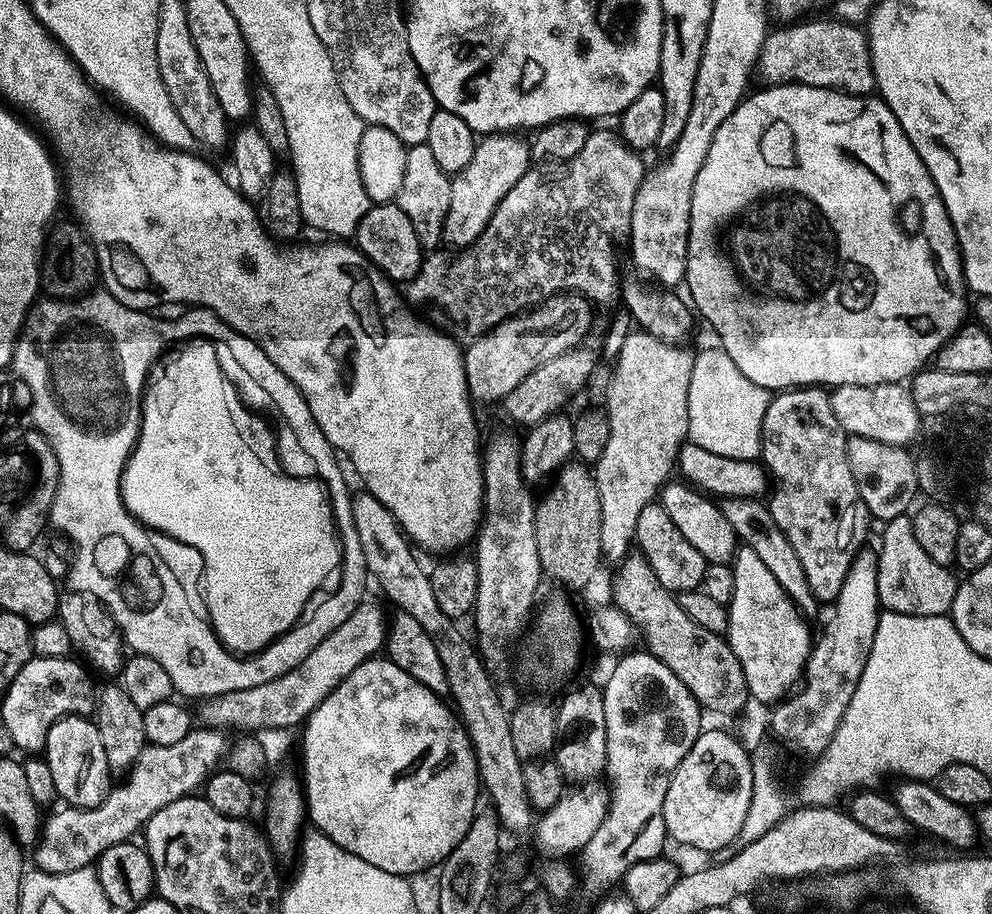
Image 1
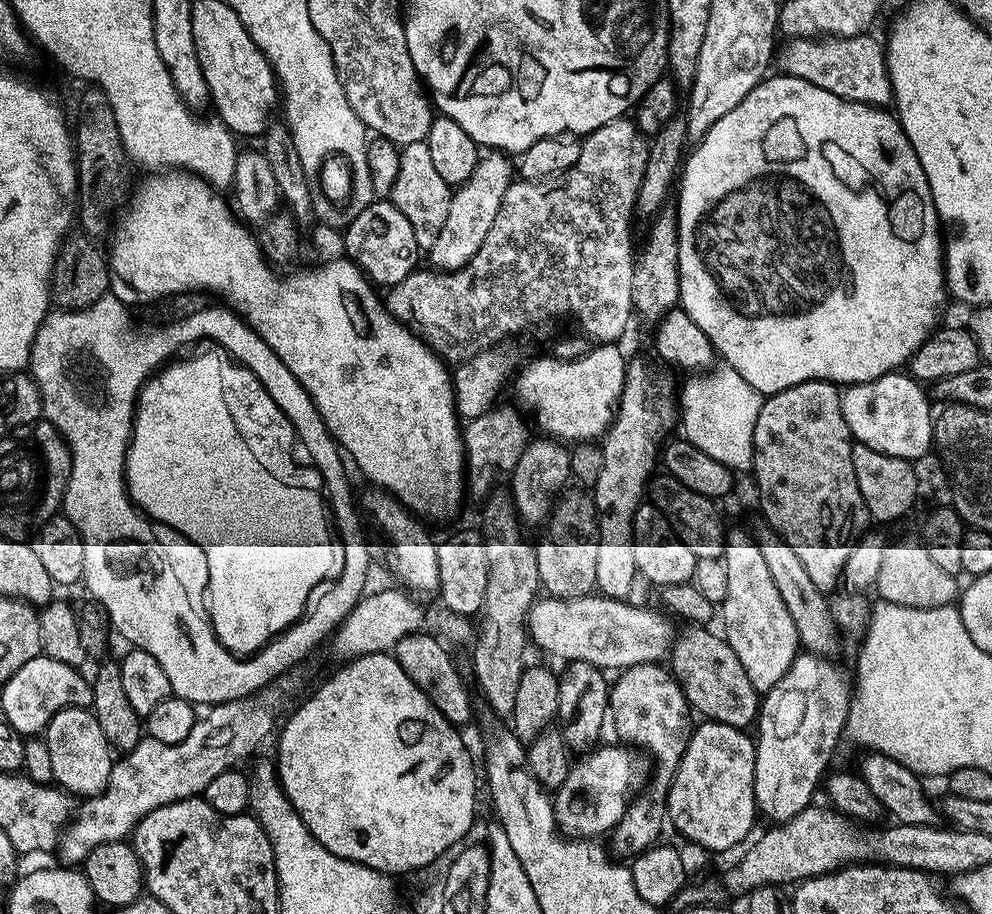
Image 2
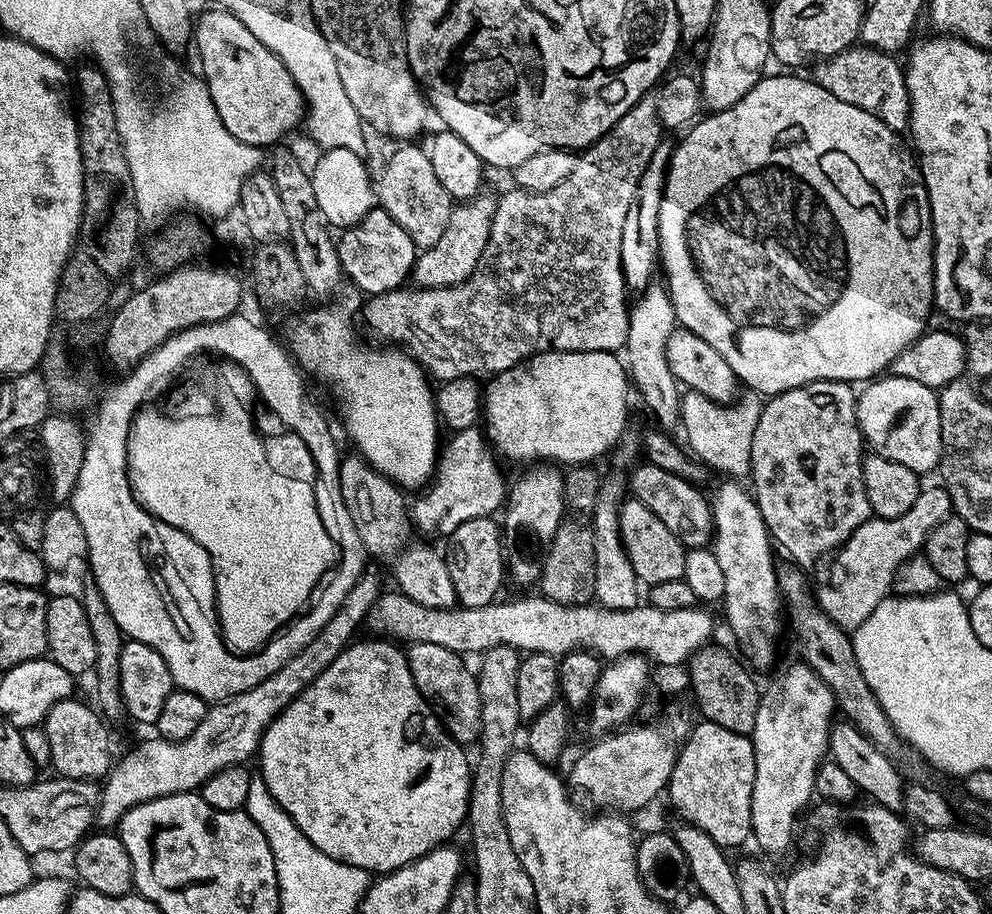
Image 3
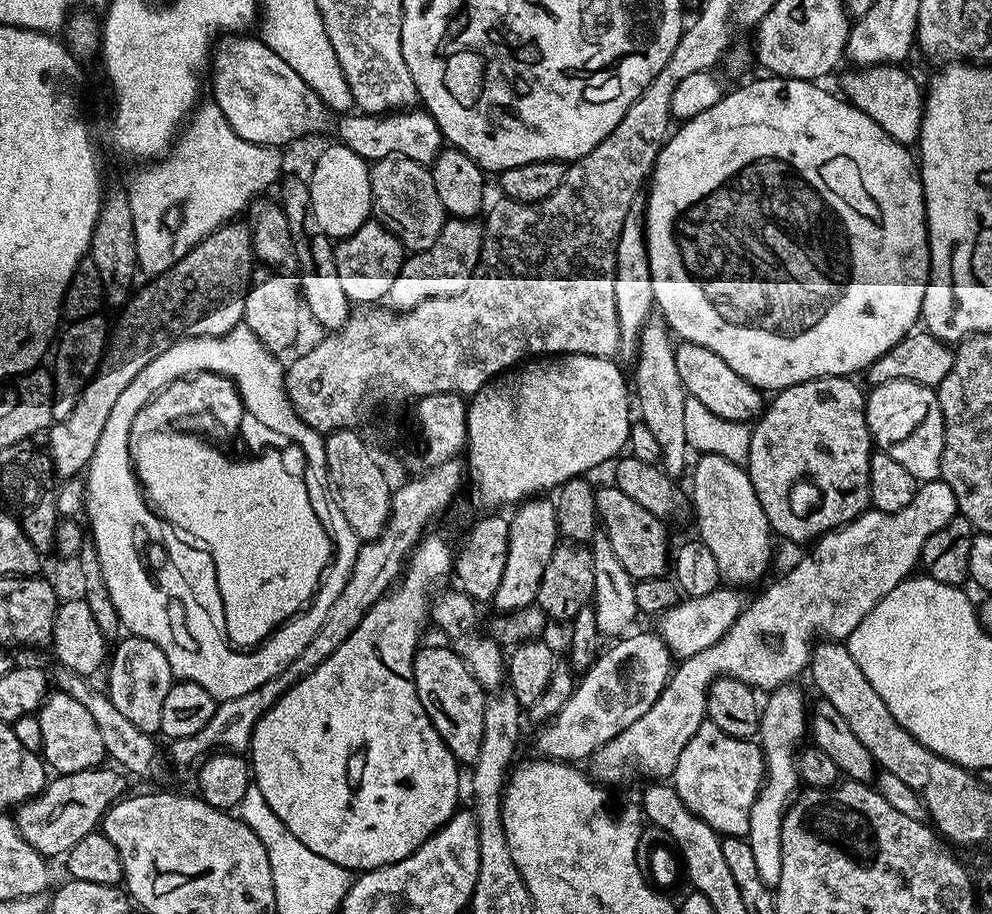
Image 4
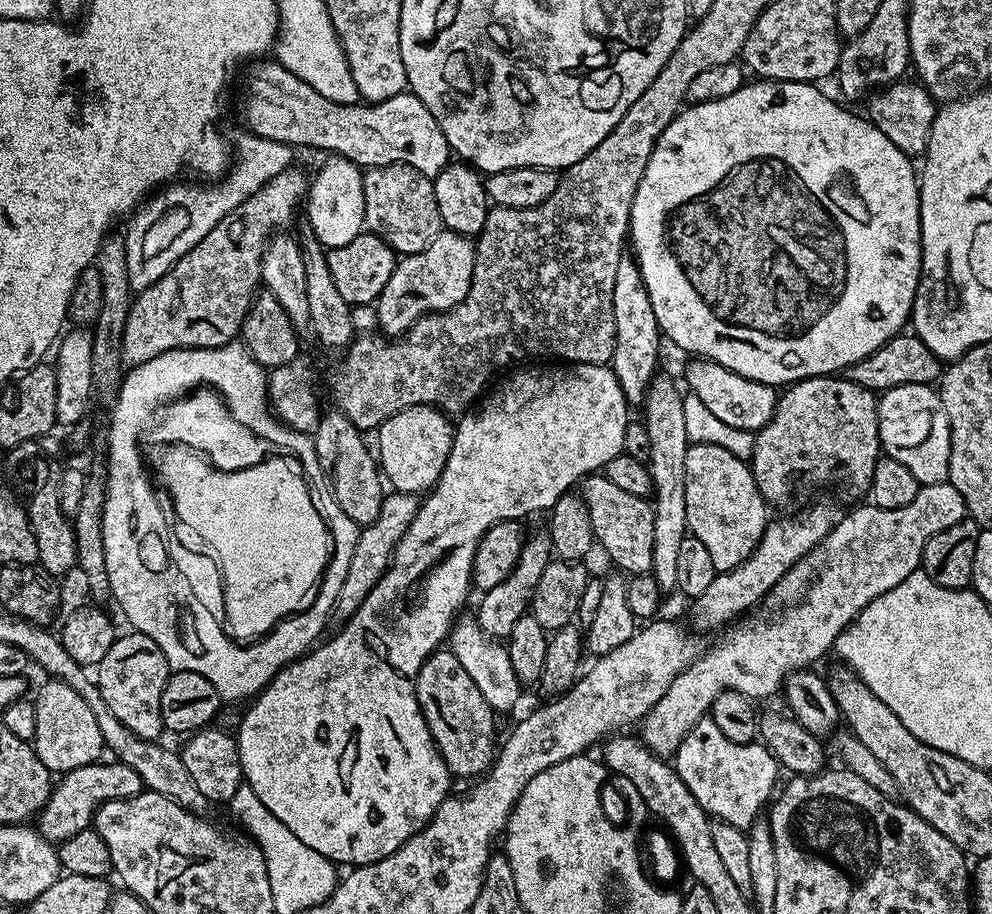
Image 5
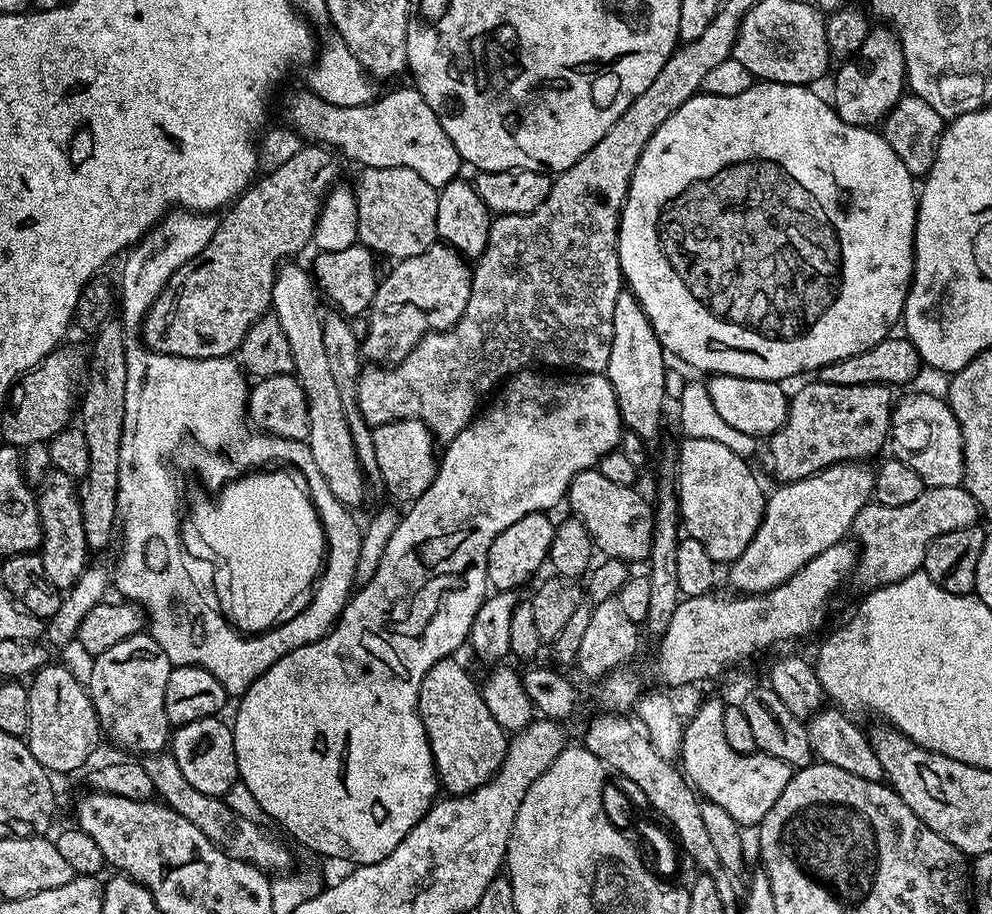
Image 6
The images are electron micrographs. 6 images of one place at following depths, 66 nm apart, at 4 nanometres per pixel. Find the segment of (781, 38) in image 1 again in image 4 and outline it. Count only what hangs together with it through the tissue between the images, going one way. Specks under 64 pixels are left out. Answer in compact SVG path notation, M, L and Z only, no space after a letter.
M879 64L873 68L853 67L848 70L852 72L841 78L839 91L843 99L862 110L862 114L874 118L874 122L878 122L878 126L882 126L890 138L902 145L912 146L920 139L926 92L906 69L895 64Z

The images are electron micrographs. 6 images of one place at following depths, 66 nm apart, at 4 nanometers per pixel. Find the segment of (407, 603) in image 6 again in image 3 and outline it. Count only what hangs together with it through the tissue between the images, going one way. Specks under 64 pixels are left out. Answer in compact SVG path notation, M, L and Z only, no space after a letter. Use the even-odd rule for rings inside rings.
M539 352L495 373L488 382L482 388L482 428L497 457L505 461L532 460L528 462L551 462L556 466L587 465L621 443L620 435L628 424L630 377L625 361L617 353ZM360 638L349 644L342 654L338 654L338 658L334 658L334 662L330 662L330 666L326 666L326 670L322 670L322 674L318 674L318 678L314 678L314 682L310 682L310 686L306 686L306 690L302 690L302 694L294 698L294 702L290 702L290 706L286 706L286 710L282 710L278 718L274 718L274 722L270 722L260 743L258 775L266 782L278 806L286 810L286 814L290 814L298 830L302 830L302 834L306 834L306 838L310 838L310 842L314 842L318 850L322 850L327 856L343 864L365 868L369 874L383 874L398 870L422 858L430 850L447 845L451 841L448 839L459 828L461 831L468 814L472 768L470 756L468 760L467 754L464 753L467 751L445 730L435 712L422 698L418 686L414 686L405 649L388 638L372 639L376 640Z

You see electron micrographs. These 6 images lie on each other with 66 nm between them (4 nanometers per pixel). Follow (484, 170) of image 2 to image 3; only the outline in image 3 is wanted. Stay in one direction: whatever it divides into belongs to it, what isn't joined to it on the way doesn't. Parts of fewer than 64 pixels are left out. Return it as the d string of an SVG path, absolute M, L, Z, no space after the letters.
M479 194L470 200L457 203L452 209L450 222L446 225L442 238L438 238L434 246L423 249L417 255L411 279L421 288L449 288L470 278L474 266L478 266L478 258L482 258L482 250L486 250L496 202L495 195Z

